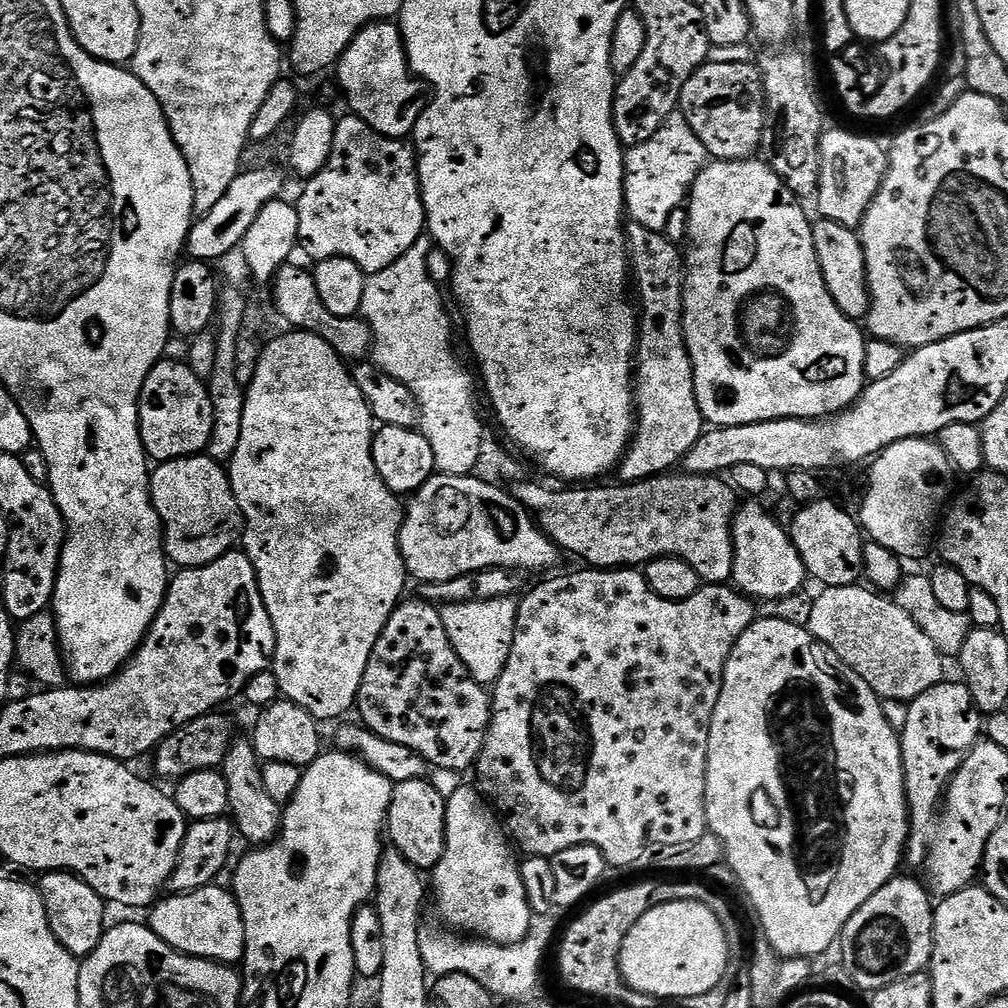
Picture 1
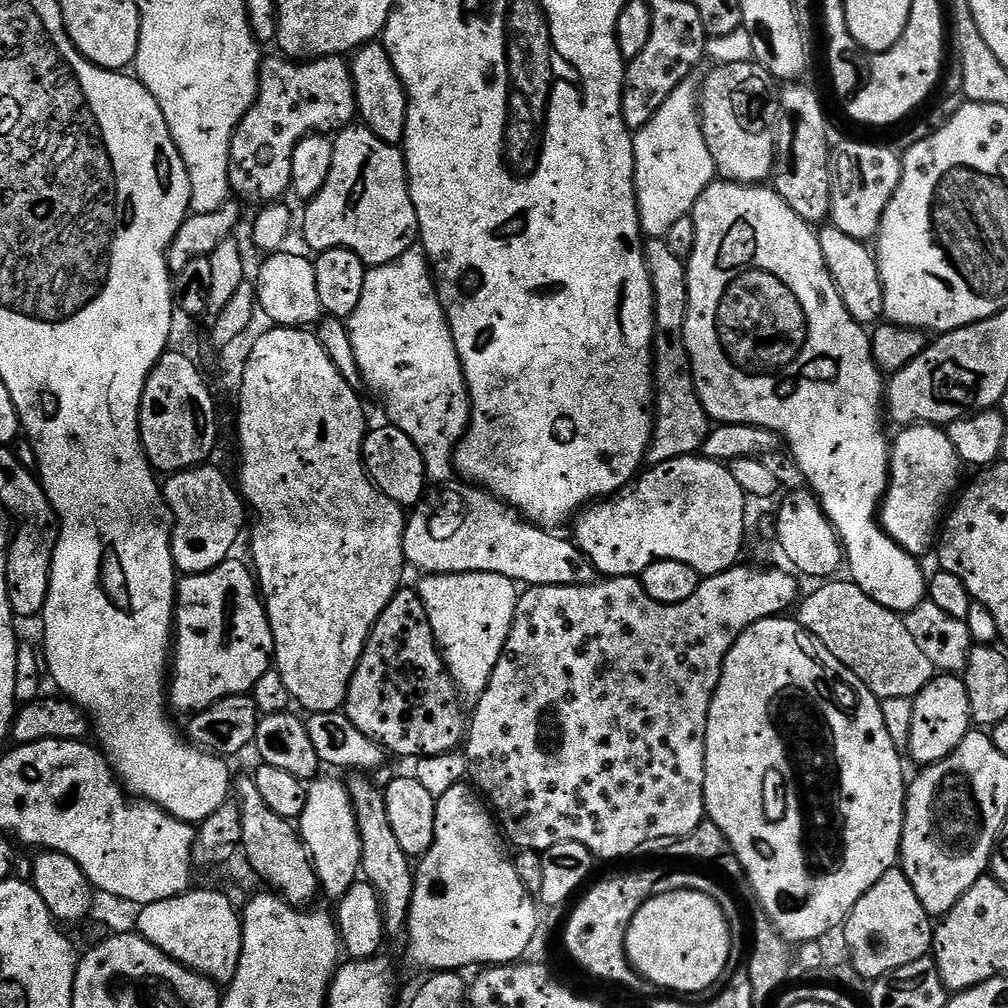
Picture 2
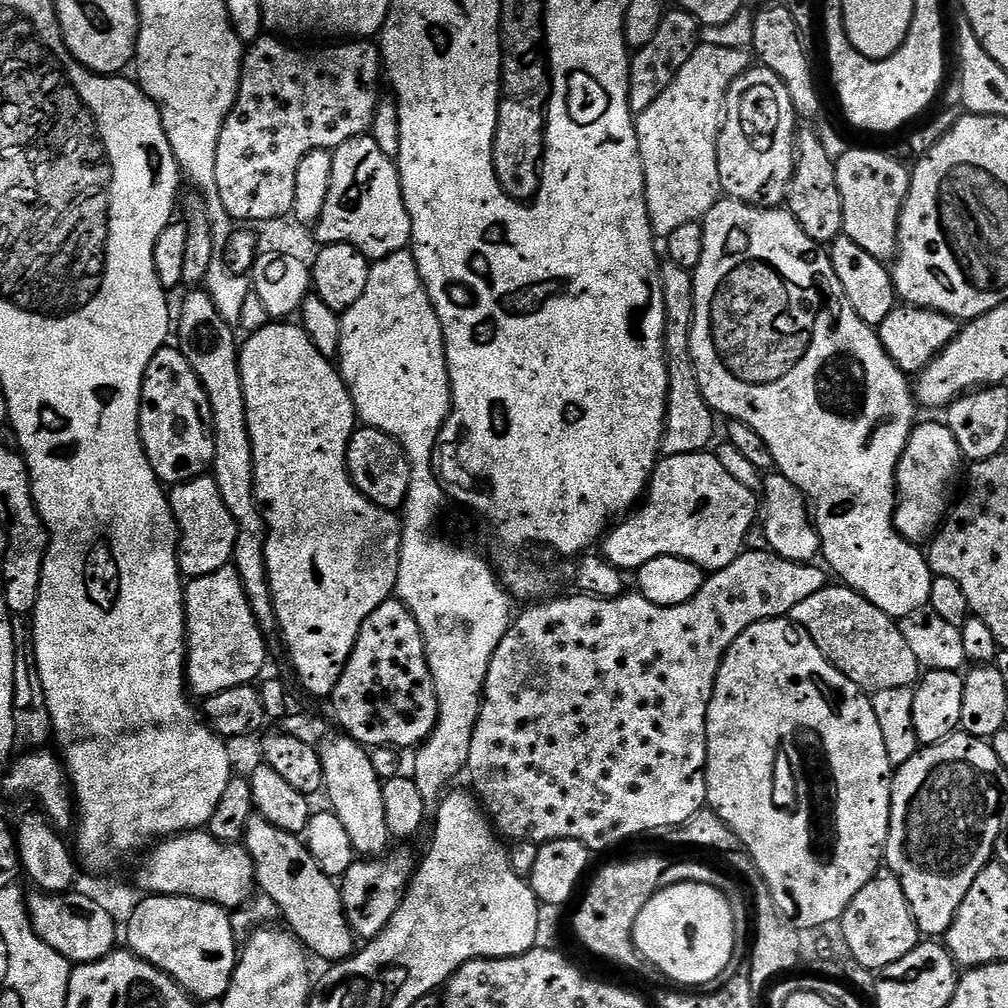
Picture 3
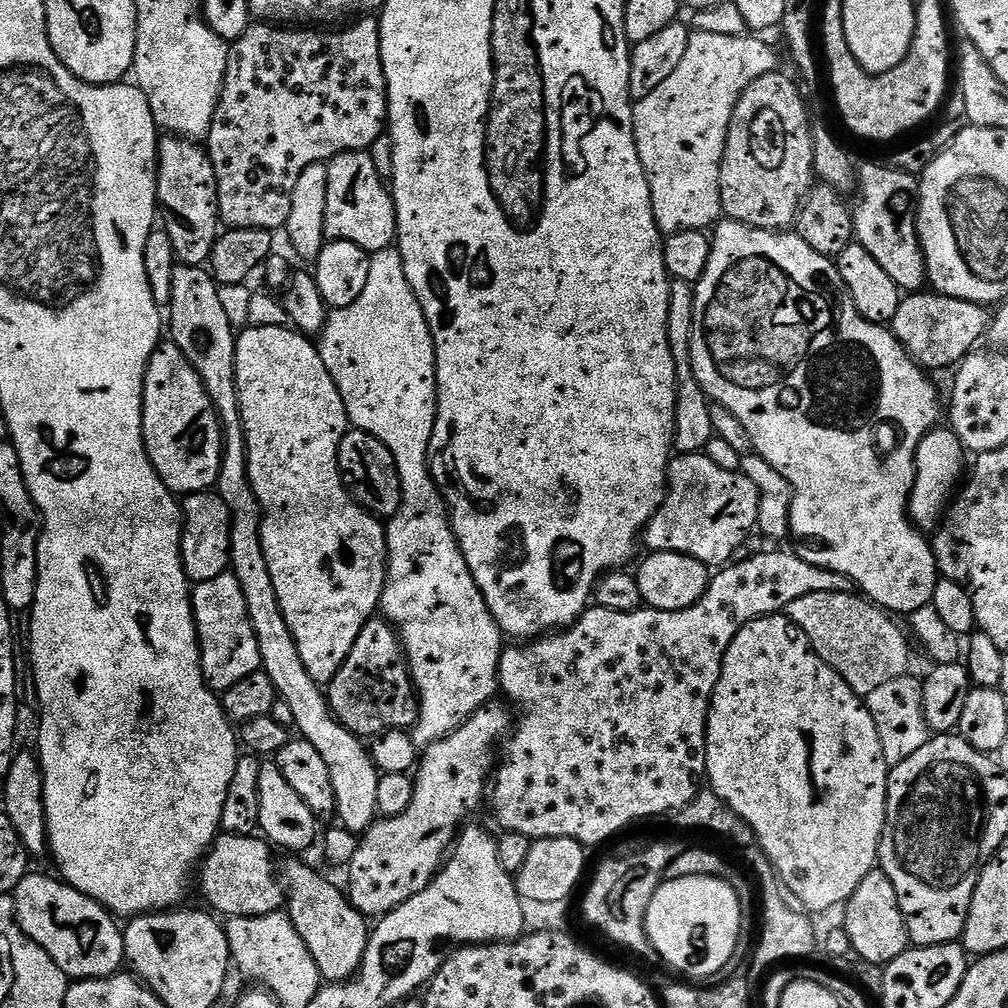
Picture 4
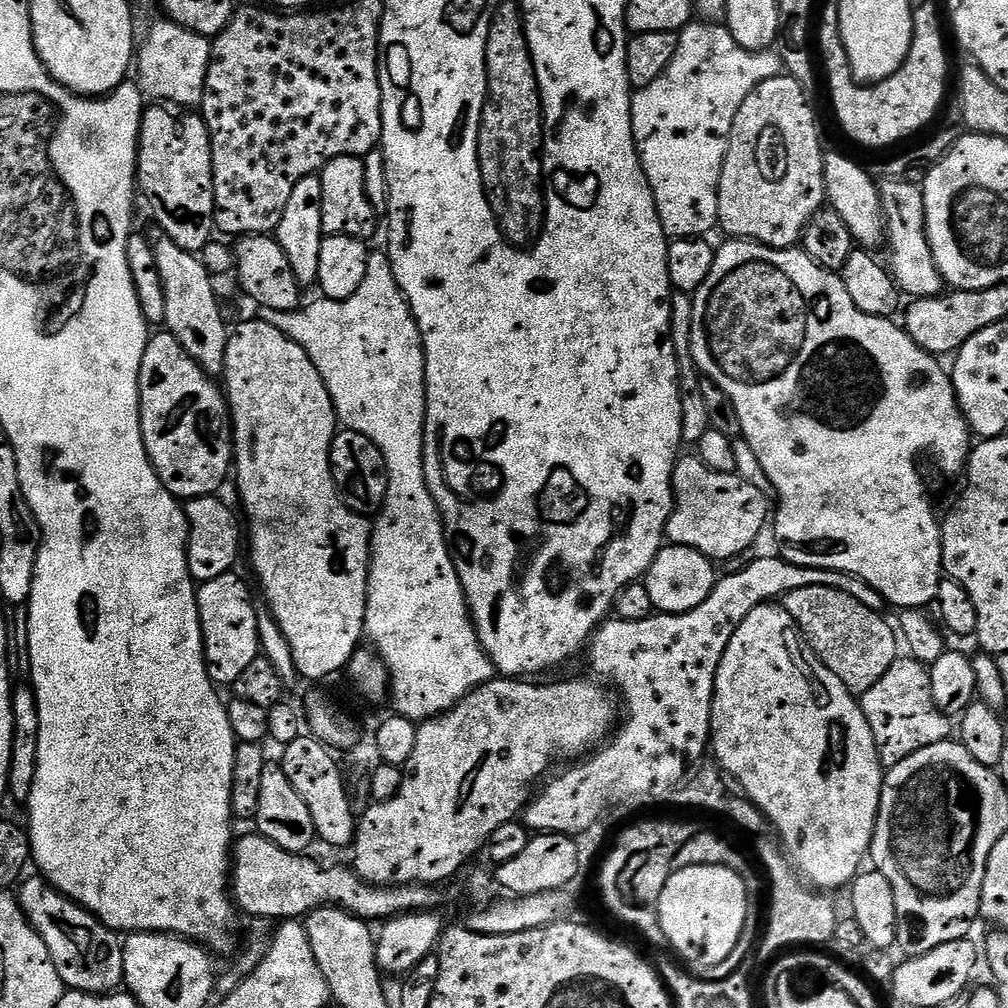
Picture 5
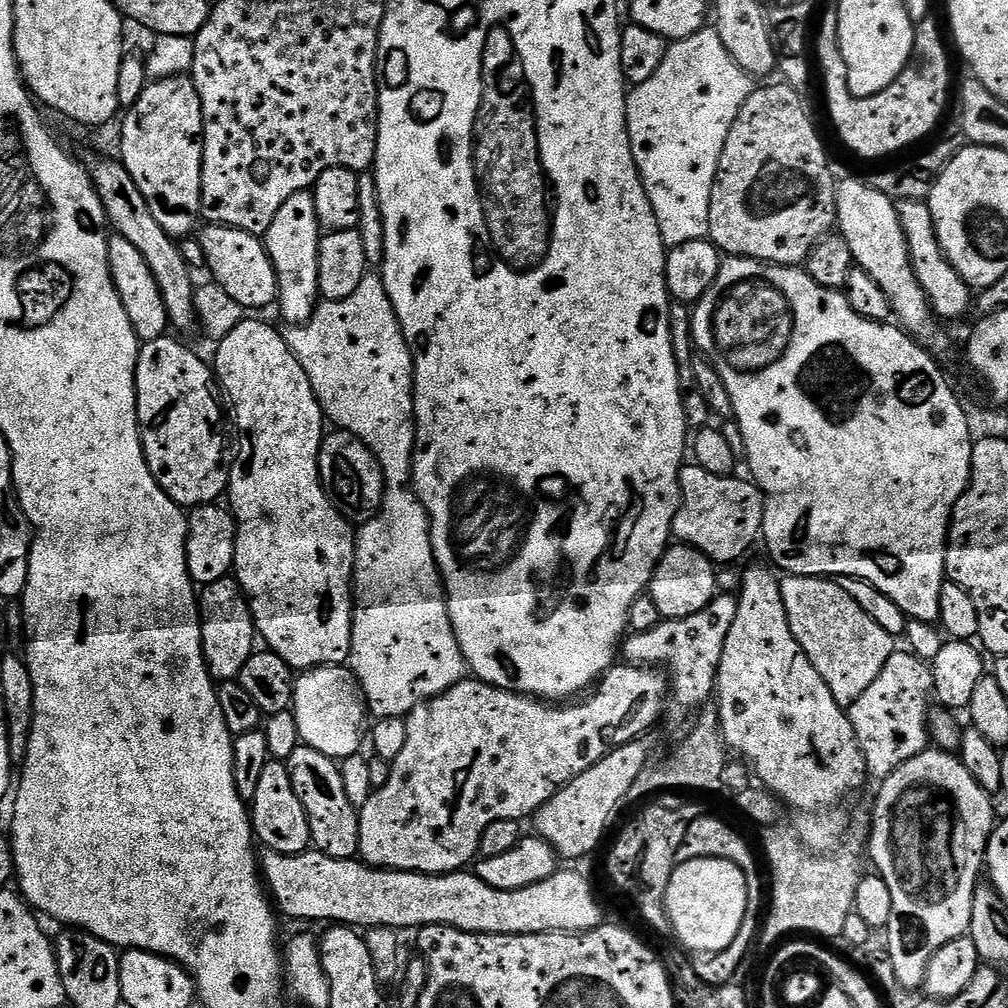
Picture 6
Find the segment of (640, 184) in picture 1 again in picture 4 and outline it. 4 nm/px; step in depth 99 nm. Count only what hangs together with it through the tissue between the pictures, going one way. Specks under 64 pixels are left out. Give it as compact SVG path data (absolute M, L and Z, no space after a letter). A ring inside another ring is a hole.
M696 32L688 37L686 58L678 62L678 70L657 86L646 98L635 101L632 110L634 138L638 158L646 170L652 195L652 213L661 233L699 232L708 230L721 219L720 163L724 161L724 147L728 137L730 118L740 95L750 82L777 71L776 52L756 34L731 36L728 32Z

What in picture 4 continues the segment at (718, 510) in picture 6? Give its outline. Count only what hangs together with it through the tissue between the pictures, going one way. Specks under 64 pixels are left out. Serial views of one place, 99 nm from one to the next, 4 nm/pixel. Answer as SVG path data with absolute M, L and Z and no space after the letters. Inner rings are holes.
M680 454L669 463L664 505L648 521L642 533L642 540L643 543L648 543L649 553L677 552L709 566L715 566L715 564L724 566L743 546L748 531L756 528L760 492L754 486L754 482L750 482L750 478L744 476L743 471L724 470L707 458L701 459L701 464L696 460L699 459L688 454Z

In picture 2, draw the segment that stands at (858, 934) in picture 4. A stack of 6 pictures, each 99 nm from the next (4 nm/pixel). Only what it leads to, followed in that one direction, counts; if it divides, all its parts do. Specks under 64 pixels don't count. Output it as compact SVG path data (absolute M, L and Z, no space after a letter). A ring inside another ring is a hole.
M891 868L854 906L842 925L844 944L848 947L848 956L852 959L852 968L865 982L871 982L898 970L910 966L910 962L925 959L932 952L934 939L934 920L918 902L910 878L899 868Z

